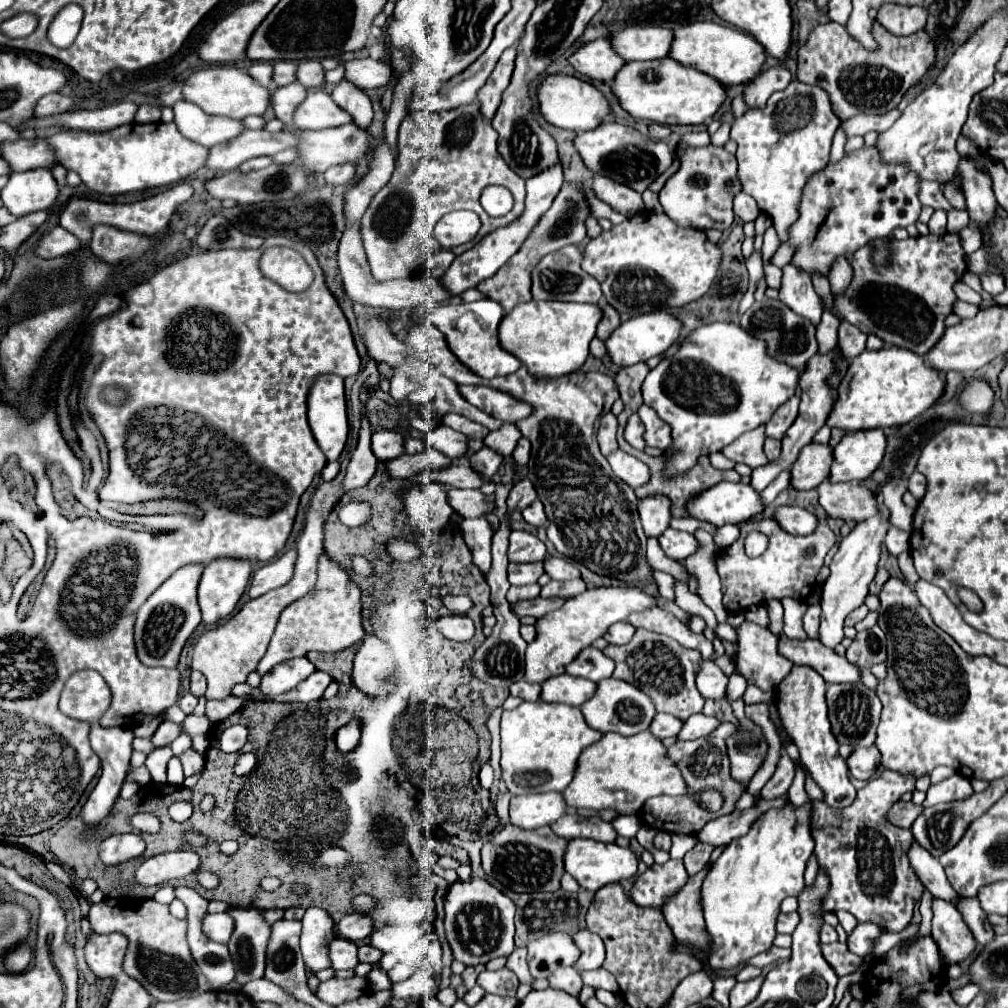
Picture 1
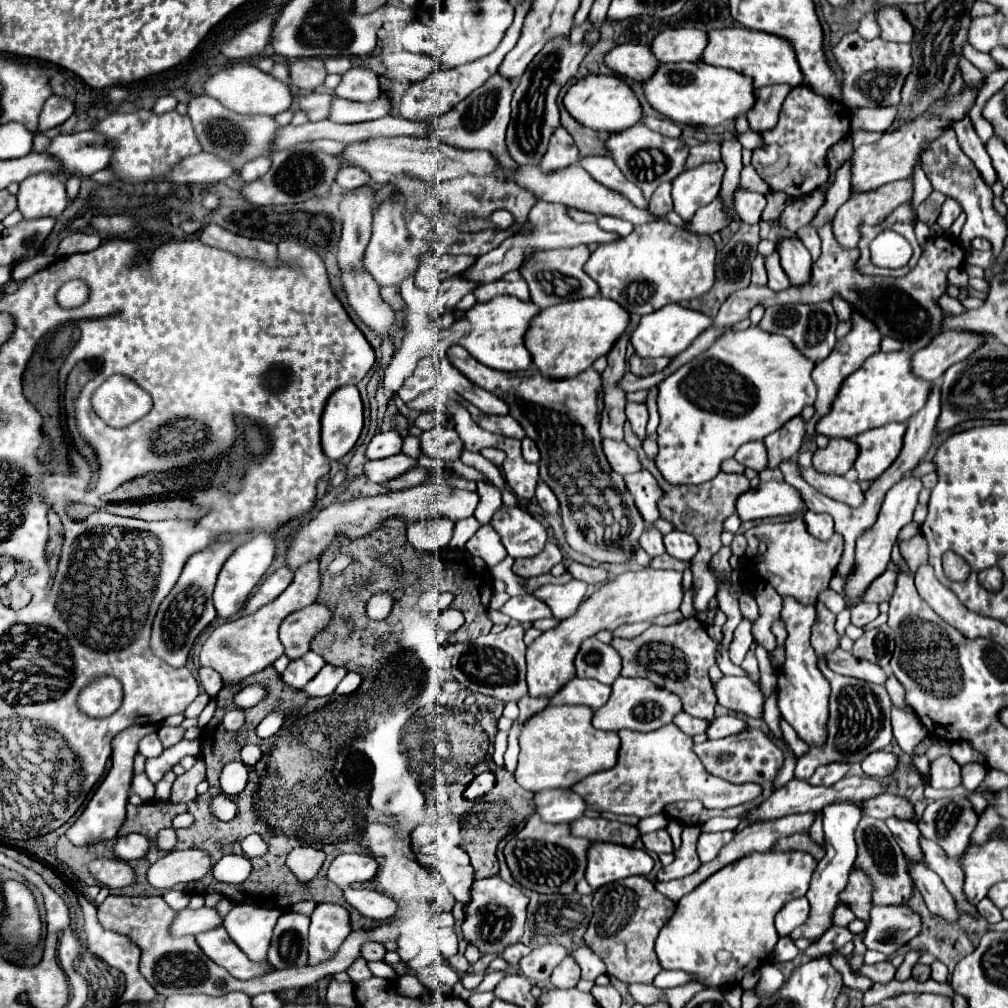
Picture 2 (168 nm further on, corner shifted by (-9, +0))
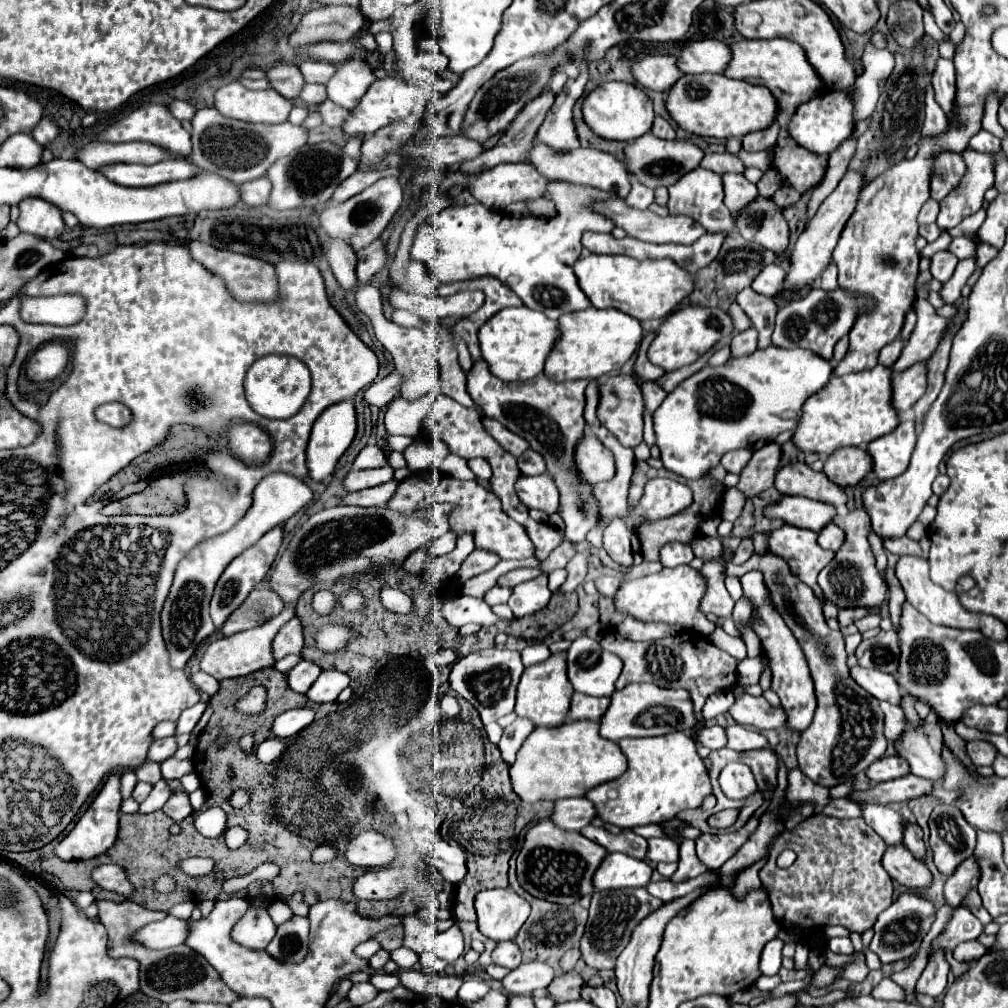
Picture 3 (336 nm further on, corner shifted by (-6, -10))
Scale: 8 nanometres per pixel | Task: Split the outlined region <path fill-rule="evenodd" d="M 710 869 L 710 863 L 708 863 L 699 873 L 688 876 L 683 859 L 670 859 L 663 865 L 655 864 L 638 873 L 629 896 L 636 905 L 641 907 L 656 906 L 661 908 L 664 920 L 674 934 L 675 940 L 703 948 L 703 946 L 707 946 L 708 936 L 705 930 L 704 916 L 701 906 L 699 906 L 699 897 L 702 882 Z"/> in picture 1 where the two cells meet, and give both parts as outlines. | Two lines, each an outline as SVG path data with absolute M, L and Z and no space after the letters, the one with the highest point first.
M670 859L663 865L655 864L638 873L629 896L641 907L661 908L663 901L679 891L687 878L689 876L683 859Z
M708 863L699 873L689 876L684 886L671 894L671 897L667 897L661 907L664 920L674 934L675 940L697 948L707 946L708 942L699 897L702 882L710 869Z

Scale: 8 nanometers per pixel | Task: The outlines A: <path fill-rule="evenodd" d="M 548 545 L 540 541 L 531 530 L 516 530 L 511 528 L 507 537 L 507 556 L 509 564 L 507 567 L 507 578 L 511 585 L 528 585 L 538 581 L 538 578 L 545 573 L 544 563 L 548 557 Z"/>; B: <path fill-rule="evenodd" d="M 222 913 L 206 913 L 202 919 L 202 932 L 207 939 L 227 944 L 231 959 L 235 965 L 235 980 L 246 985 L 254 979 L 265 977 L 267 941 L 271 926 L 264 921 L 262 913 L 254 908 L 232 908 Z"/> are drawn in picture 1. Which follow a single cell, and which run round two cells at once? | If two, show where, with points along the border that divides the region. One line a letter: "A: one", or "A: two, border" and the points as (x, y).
A: two, border (509, 562), (533, 562), (536, 560), (542, 562)
B: two, border (227, 911), (227, 914), (233, 921), (233, 929), (226, 941), (227, 943)

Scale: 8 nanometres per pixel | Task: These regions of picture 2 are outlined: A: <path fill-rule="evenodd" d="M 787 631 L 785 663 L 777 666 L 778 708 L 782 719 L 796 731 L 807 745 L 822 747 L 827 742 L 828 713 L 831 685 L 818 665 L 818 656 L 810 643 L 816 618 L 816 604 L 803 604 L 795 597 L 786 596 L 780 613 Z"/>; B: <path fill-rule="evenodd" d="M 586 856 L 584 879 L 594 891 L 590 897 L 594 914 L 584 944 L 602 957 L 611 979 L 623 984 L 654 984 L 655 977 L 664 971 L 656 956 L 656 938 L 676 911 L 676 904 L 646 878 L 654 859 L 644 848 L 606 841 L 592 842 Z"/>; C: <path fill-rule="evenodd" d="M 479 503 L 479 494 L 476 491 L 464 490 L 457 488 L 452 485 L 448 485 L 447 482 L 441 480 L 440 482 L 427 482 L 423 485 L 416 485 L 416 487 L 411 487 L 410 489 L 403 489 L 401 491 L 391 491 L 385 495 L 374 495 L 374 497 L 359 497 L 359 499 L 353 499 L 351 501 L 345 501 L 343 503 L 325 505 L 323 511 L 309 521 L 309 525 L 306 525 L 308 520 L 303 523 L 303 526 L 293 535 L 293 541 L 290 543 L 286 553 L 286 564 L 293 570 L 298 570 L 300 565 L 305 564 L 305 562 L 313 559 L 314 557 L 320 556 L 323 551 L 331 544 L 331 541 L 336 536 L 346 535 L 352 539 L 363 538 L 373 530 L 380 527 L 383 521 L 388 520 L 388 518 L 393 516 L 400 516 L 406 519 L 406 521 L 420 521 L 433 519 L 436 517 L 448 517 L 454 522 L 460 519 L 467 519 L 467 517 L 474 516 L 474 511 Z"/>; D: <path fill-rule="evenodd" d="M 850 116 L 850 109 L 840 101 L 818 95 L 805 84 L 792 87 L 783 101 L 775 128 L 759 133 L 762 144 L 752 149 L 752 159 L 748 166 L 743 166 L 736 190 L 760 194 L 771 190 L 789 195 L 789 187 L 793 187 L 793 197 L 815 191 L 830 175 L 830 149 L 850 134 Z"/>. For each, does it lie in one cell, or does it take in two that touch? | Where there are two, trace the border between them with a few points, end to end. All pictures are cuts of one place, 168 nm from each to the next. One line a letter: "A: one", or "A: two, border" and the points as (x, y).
A: one
B: two, border (645, 876), (632, 875), (620, 878), (607, 882), (594, 891)
C: one
D: two, border (750, 163), (754, 171), (770, 189)

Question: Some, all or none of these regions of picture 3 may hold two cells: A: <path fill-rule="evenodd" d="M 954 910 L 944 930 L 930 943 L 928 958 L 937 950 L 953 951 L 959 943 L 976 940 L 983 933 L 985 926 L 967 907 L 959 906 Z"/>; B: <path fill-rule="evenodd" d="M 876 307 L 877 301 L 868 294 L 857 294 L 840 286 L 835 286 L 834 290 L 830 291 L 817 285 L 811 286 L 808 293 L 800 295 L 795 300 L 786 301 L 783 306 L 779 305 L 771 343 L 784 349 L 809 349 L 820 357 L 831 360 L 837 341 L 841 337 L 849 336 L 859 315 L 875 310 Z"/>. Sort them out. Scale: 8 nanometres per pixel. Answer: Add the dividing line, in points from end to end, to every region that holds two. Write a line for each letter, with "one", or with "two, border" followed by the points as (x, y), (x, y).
A: one
B: one

